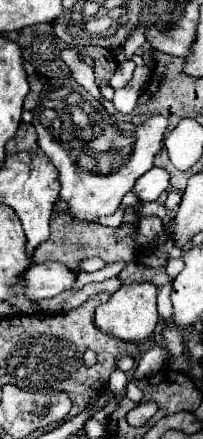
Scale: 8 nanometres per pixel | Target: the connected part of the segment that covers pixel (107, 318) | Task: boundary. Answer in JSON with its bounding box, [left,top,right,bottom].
[94,284,158,342]

